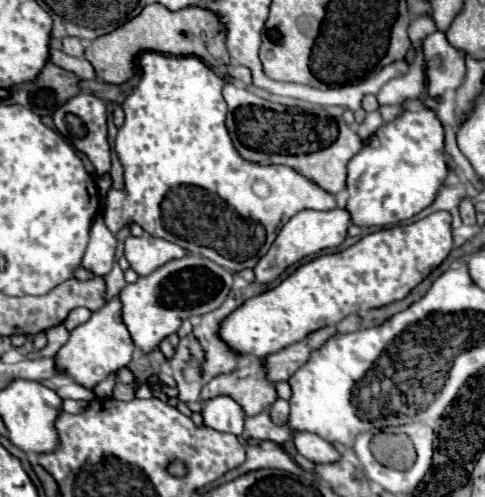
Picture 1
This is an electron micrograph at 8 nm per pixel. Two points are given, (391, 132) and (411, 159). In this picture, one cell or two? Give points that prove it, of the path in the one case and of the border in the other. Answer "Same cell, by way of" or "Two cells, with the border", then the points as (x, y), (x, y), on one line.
Same cell, by way of (413, 149)

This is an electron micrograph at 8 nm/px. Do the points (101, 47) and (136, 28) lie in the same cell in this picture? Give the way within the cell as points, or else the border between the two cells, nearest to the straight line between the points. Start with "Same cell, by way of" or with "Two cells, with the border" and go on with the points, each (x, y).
Same cell, by way of (120, 42)

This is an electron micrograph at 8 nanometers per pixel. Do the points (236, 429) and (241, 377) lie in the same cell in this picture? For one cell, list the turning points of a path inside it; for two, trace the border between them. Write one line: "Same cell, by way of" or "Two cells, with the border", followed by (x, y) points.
Two cells, with the border (202, 401), (221, 395), (230, 396), (230, 398), (233, 398), (240, 404), (247, 417)

